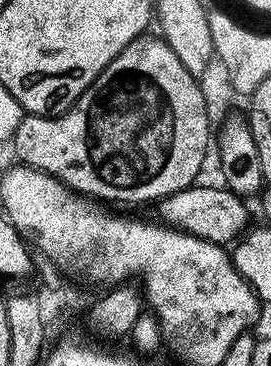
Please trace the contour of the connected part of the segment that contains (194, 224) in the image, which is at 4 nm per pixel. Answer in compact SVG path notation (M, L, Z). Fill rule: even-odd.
M193 183L189 189L178 191L174 195L164 197L155 206L161 222L169 229L178 229L213 241L215 245L231 246L249 228L248 209L245 198L230 192L226 187L215 189L214 186Z

